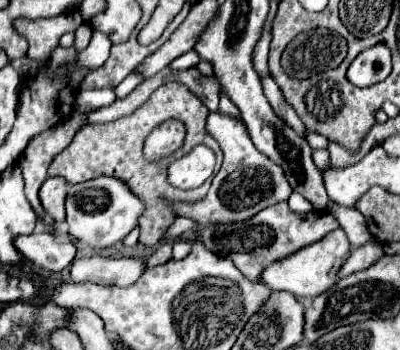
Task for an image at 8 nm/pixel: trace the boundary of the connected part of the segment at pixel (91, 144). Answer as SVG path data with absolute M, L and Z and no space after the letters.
M169 82L159 86L151 98L139 106L133 114L123 116L119 120L113 122L105 122L105 124L87 124L83 126L77 136L73 138L73 144L69 144L69 148L65 148L65 152L57 154L55 160L48 168L48 176L65 176L67 184L79 184L85 182L89 178L97 178L97 176L117 176L121 180L125 180L131 188L135 188L137 196L141 196L141 200L145 200L145 212L139 220L139 242L143 246L157 246L165 232L169 230L169 226L175 220L175 212L173 212L173 202L197 202L203 200L211 180L207 180L203 186L199 186L197 190L177 190L167 182L167 166L173 158L177 158L179 154L175 152L169 158L161 158L157 162L149 162L143 156L143 142L149 136L149 132L153 128L157 128L159 124L163 124L165 120L181 120L185 124L185 144L181 146L181 152L185 154L189 148L193 148L193 144L207 144L209 148L213 148L213 152L217 154L217 164L221 164L221 150L219 144L207 134L205 130L205 118L209 116L209 110L203 106L203 102L185 86L179 82Z

